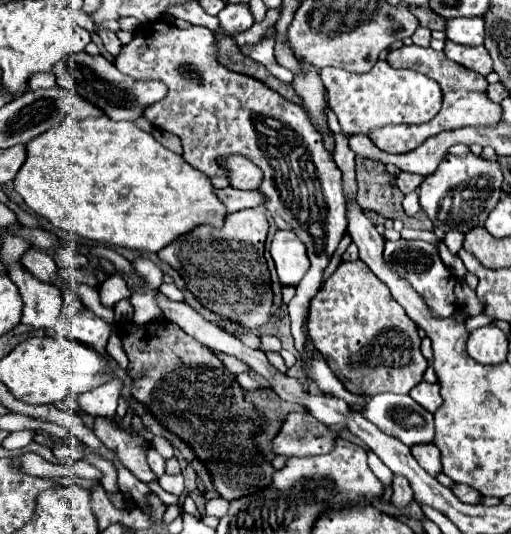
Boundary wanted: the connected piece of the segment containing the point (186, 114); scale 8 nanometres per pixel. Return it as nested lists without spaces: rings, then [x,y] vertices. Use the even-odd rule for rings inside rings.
[[[152,22],[142,24],[134,40],[126,46],[122,46],[120,54],[116,56],[116,66],[124,74],[132,74],[134,78],[160,78],[168,86],[168,96],[164,102],[158,102],[156,106],[150,106],[144,116],[156,126],[170,134],[176,134],[182,140],[184,148],[184,160],[200,170],[206,176],[220,176],[226,178],[224,170],[216,164],[218,156],[224,154],[242,154],[250,162],[254,162],[264,172],[264,182],[258,186],[258,192],[266,200],[266,208],[270,210],[278,230],[290,230],[294,232],[306,246],[308,258],[312,262],[310,270],[302,278],[302,282],[296,286],[296,296],[288,304],[290,320],[292,320],[292,334],[296,340],[296,350],[302,352],[304,348],[304,332],[302,332],[302,320],[308,312],[308,304],[314,298],[314,294],[322,286],[322,272],[328,266],[332,254],[336,252],[342,236],[346,234],[346,200],[342,194],[342,172],[332,160],[332,154],[324,148],[322,136],[316,134],[314,126],[308,122],[306,112],[288,100],[284,100],[280,94],[268,90],[262,82],[256,78],[246,78],[244,74],[232,72],[226,66],[222,66],[216,60],[216,40],[214,34],[208,28],[192,26],[188,30],[180,30],[174,24],[168,22]]]

